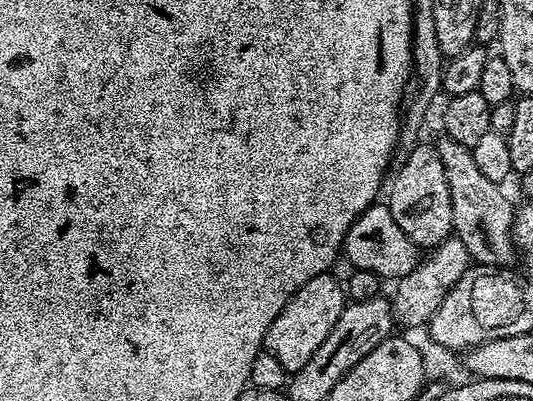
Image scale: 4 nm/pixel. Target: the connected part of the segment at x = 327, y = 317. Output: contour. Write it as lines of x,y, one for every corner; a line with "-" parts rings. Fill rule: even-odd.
331,272
308,279
308,283
304,283
304,287
294,292
288,303
284,303
280,315
272,319
272,327
268,327
266,332
265,352
271,353
280,363
280,367
286,369
287,374
300,371
300,367
304,367
304,363
308,363
308,359
316,355
320,343
328,339
332,327
336,327
336,319
340,319
347,304
348,294
343,282
337,281

